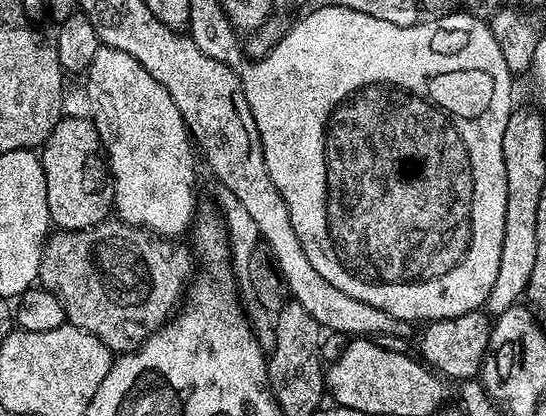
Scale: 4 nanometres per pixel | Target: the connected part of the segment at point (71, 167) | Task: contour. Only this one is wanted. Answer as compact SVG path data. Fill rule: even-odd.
M63 115L40 149L50 223L63 232L96 226L111 215L114 207L114 186L102 139L94 121L82 116Z

